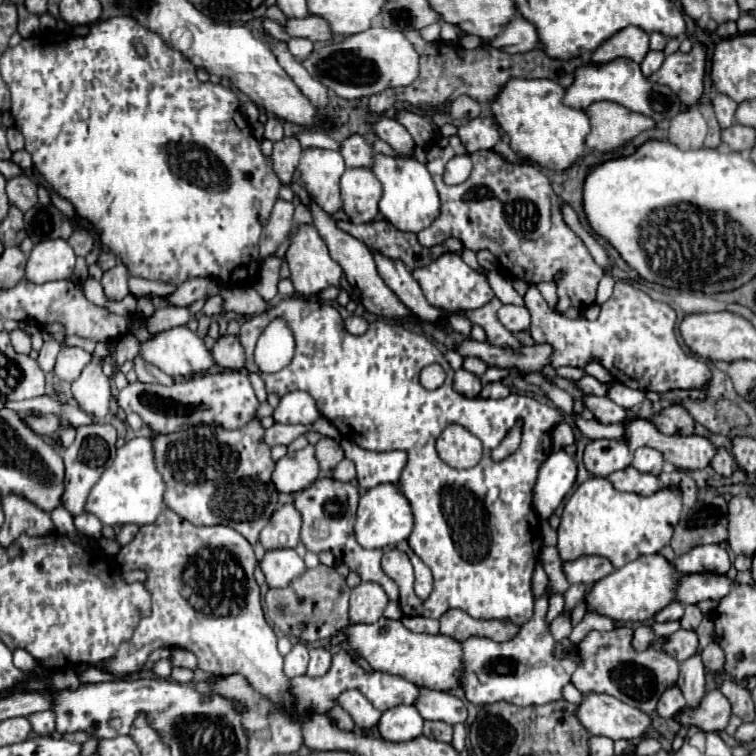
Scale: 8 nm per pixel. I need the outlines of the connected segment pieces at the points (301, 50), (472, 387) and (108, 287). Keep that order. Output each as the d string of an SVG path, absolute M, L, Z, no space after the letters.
M291 38L287 44L289 44L289 52L295 56L297 62L307 60L311 54L311 48L313 48L313 42L307 38Z
M463 368L455 372L455 382L453 382L453 386L455 386L455 390L459 390L459 394L463 394L463 396L467 396L467 398L479 396L479 392L481 392L481 388L483 388L479 376L475 376L475 374L471 374L471 372L463 370Z
M119 264L103 274L101 286L103 286L103 292L109 300L123 300L129 294L127 276L129 276L129 272L127 272L125 264Z

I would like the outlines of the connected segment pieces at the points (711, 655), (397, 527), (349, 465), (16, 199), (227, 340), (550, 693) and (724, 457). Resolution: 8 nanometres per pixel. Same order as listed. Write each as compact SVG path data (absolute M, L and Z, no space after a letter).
M711 642L701 652L701 662L709 672L723 672L725 668L725 654L717 642Z
M379 484L361 496L357 522L355 522L355 534L357 534L357 542L363 548L395 546L407 540L411 530L413 530L413 512L411 512L409 500L401 494L397 484Z
M343 458L339 462L339 466L333 470L333 478L341 480L341 482L353 482L355 480L355 464L347 458Z
M17 176L7 180L7 196L13 206L27 212L37 204L37 186L27 176Z
M221 336L213 346L213 358L221 368L241 370L245 364L245 350L237 336Z
M547 546L541 552L541 564L549 578L547 592L535 598L535 614L529 622L521 626L521 632L509 642L493 642L489 638L467 638L463 642L463 662L465 662L465 678L463 690L467 700L479 706L493 704L493 702L511 702L517 706L533 706L533 704L547 704L563 698L563 686L571 682L571 674L575 672L577 664L571 656L557 660L553 656L555 640L551 638L547 616L547 602L553 594L563 594L569 588L569 582L561 570L563 560L555 546Z
M719 448L717 450L717 454L715 454L715 458L711 460L711 468L715 470L715 472L719 472L719 474L723 474L723 476L731 476L733 472L735 472L735 460L733 460L733 456L725 450L725 448Z

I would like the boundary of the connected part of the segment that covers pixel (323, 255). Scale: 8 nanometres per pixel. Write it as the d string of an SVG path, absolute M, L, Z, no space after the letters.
M313 224L299 226L299 232L291 238L291 246L285 254L285 260L291 270L291 282L295 286L295 292L301 296L317 296L327 286L337 286L343 274L341 266L329 256L329 250Z

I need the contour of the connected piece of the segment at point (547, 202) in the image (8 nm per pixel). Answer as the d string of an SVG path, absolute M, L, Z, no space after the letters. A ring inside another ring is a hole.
M459 136L439 138L427 150L427 168L441 198L441 214L429 228L417 234L419 244L431 248L451 236L459 238L463 240L465 248L473 252L489 250L495 256L501 272L511 278L519 278L529 286L555 280L559 312L565 312L571 306L591 306L595 302L597 284L605 270L593 262L585 244L567 228L563 218L553 216L553 188L547 176L533 164L511 164L493 150L479 150L471 154L473 172L467 182L459 186L447 186L443 182L445 164L459 154L469 154ZM557 274L561 274L559 280L555 278Z

